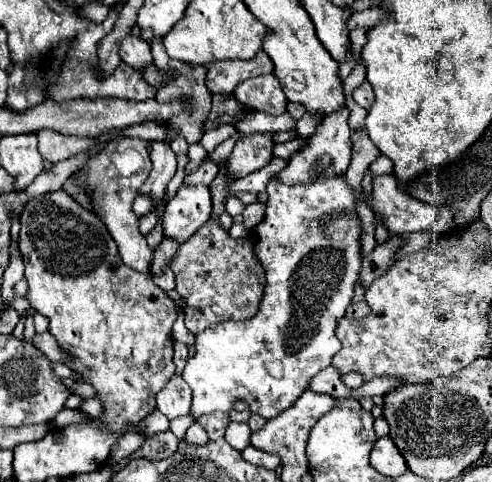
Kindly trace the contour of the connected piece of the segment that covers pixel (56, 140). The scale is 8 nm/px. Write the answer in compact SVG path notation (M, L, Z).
M41 130L39 134L39 152L47 162L61 162L79 152L87 152L101 142L95 138L81 138L81 136L65 136L51 130Z

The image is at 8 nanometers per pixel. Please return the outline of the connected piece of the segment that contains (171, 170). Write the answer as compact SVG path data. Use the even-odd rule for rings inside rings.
M151 140L149 142L149 158L153 162L153 168L149 172L149 178L143 182L141 192L147 192L153 196L155 202L159 202L165 196L167 182L173 178L177 170L177 158L171 146L163 140Z

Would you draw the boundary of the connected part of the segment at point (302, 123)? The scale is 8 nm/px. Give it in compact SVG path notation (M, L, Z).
M307 112L299 122L297 122L297 132L299 132L299 138L307 138L309 134L313 134L313 130L319 126L319 122L321 122L321 118L317 118L315 114L311 114L311 112Z

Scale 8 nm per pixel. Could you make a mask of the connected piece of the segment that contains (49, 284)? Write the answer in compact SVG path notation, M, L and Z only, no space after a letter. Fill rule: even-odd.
M65 190L43 194L25 204L19 250L25 262L25 280L29 282L27 300L33 310L51 320L49 332L75 358L69 366L97 388L97 396L105 404L105 412L99 418L105 420L111 430L119 432L123 432L127 422L137 424L155 410L155 394L167 384L167 378L175 374L169 334L179 314L173 300L161 292L151 296L151 278L121 262L117 244L103 222Z

